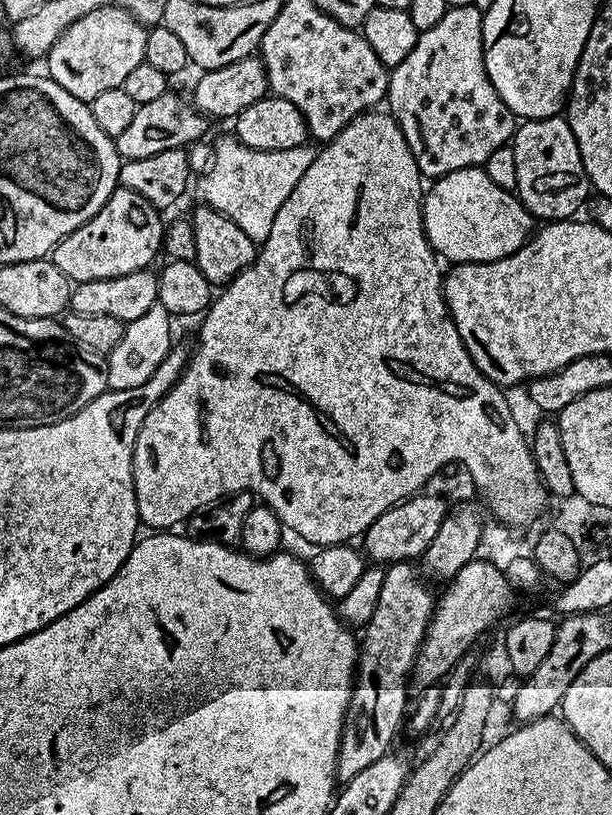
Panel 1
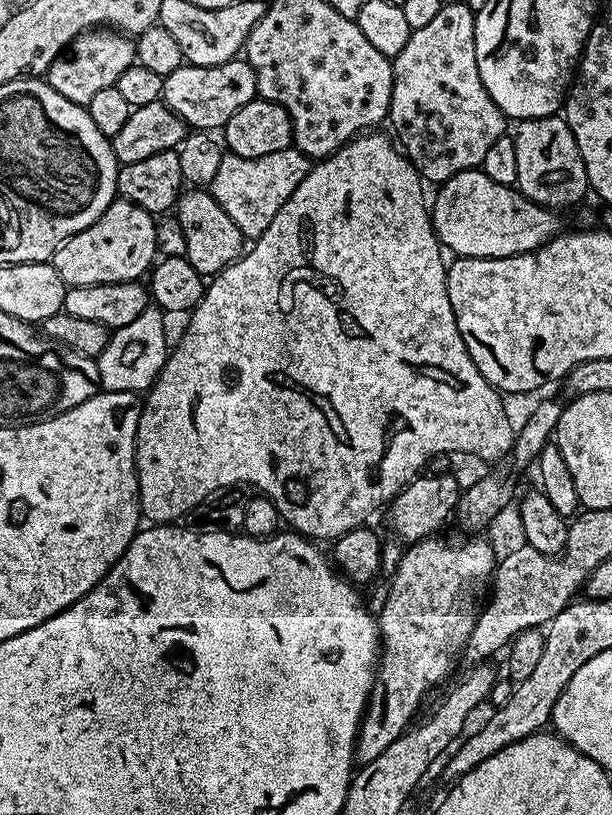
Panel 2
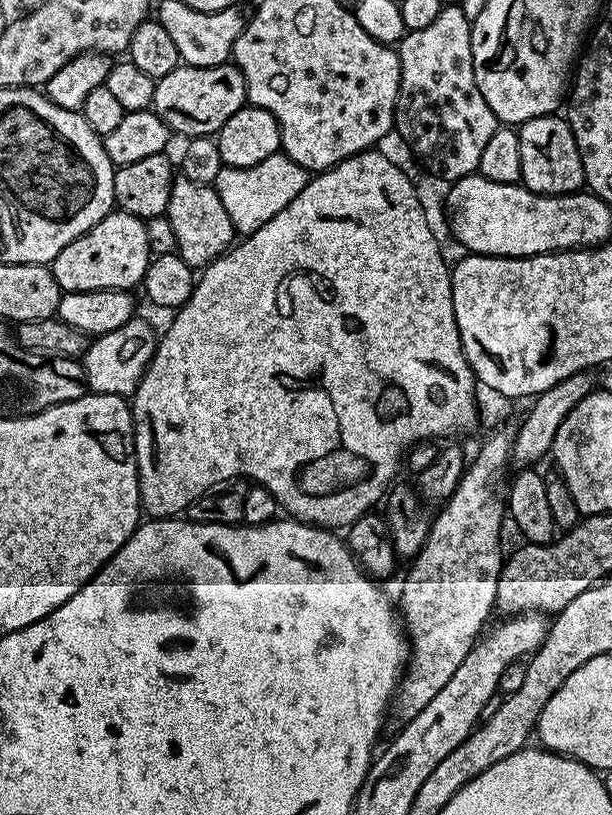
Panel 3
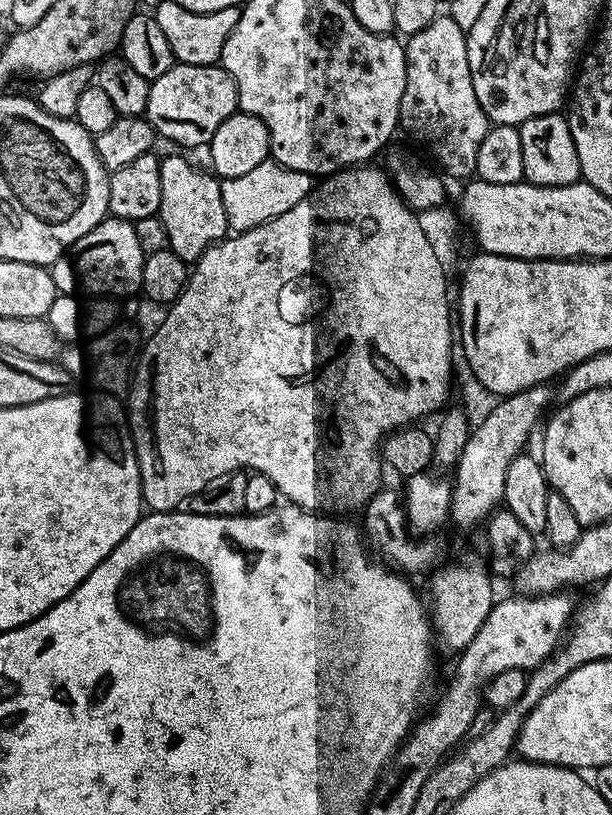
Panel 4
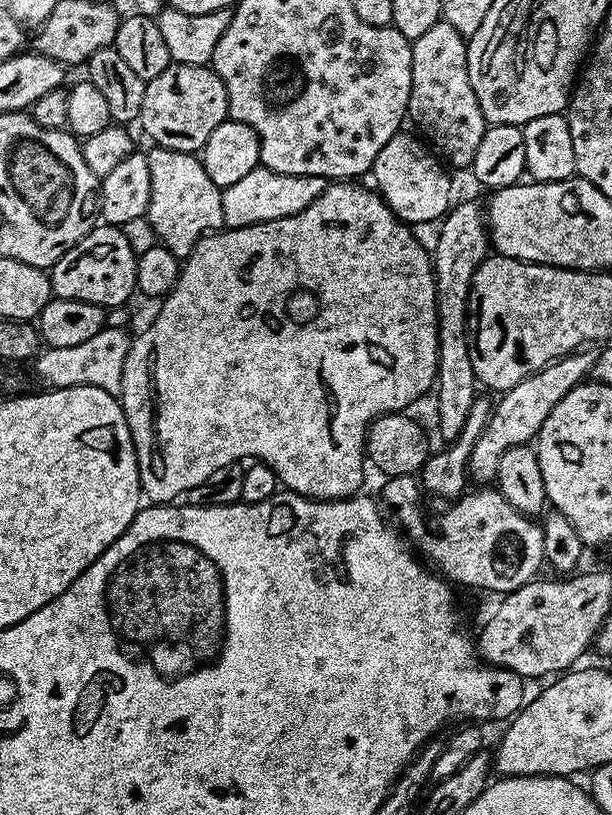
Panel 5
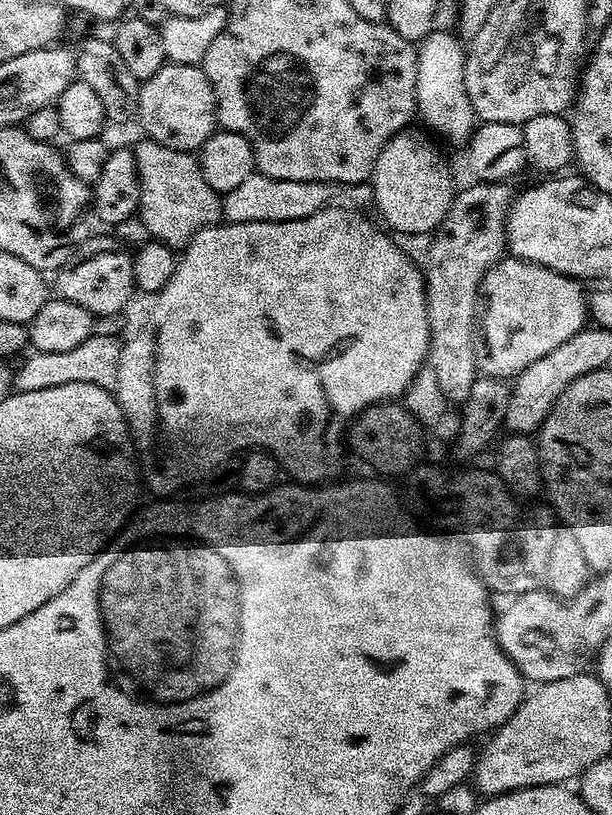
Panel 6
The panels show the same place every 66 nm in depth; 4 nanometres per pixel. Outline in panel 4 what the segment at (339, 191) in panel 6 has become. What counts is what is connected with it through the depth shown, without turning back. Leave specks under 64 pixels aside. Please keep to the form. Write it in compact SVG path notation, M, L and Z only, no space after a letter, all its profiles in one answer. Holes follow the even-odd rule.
M271 158L264 160L258 166L254 166L254 170L221 183L222 206L226 206L229 229L233 233L245 232L264 224L270 218L278 218L278 214L286 214L290 206L302 202L302 198L309 196L313 187L314 178L310 174L283 168Z

